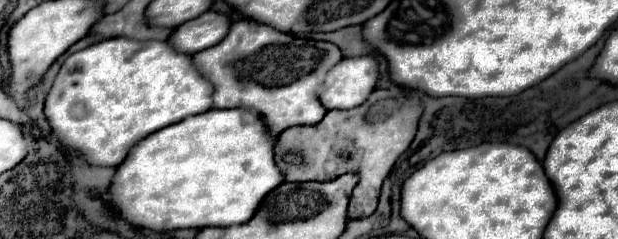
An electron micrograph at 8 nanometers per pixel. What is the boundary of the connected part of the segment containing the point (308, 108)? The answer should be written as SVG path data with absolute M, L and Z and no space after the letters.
M235 21L225 39L193 55L193 65L205 81L213 85L211 109L247 109L257 113L271 137L287 127L317 125L325 117L325 107L317 99L317 87L331 67L343 59L333 43L301 39L279 33L267 25Z

